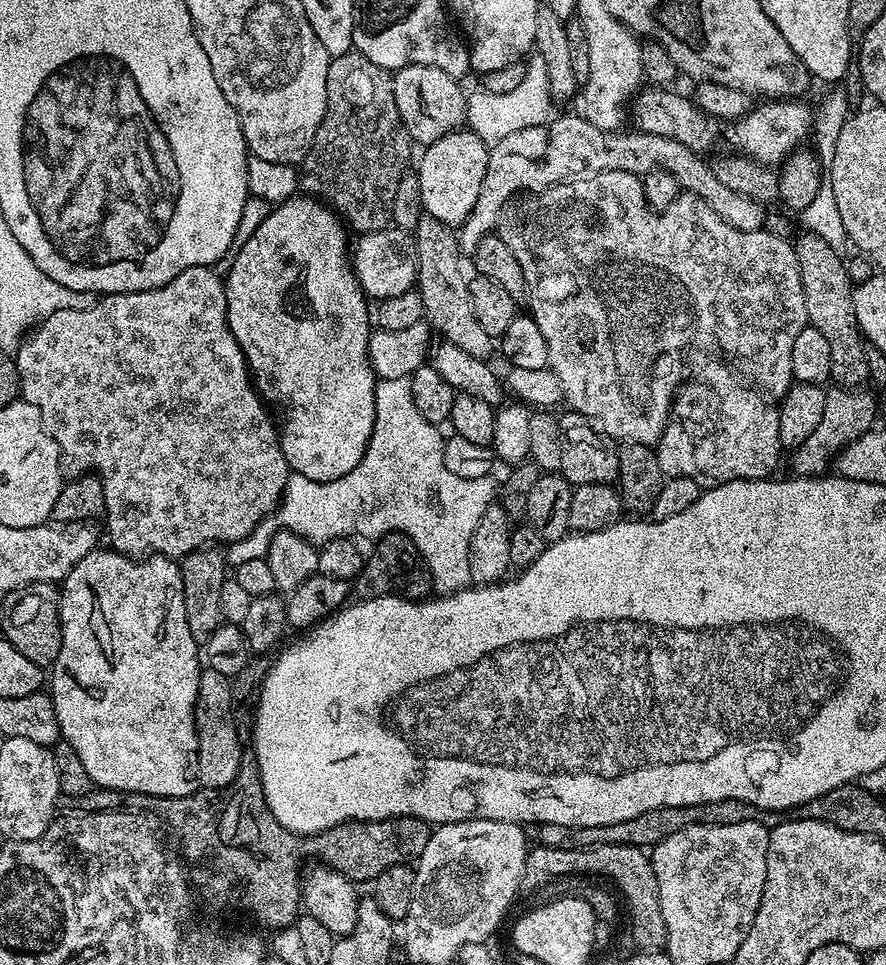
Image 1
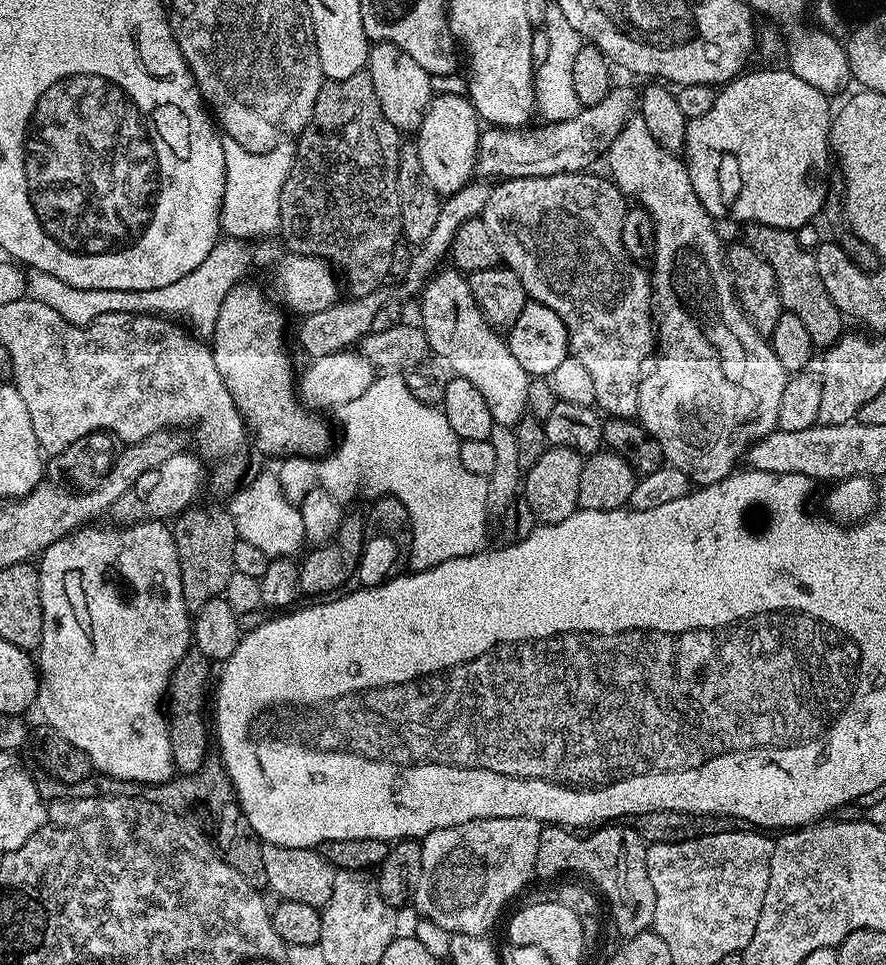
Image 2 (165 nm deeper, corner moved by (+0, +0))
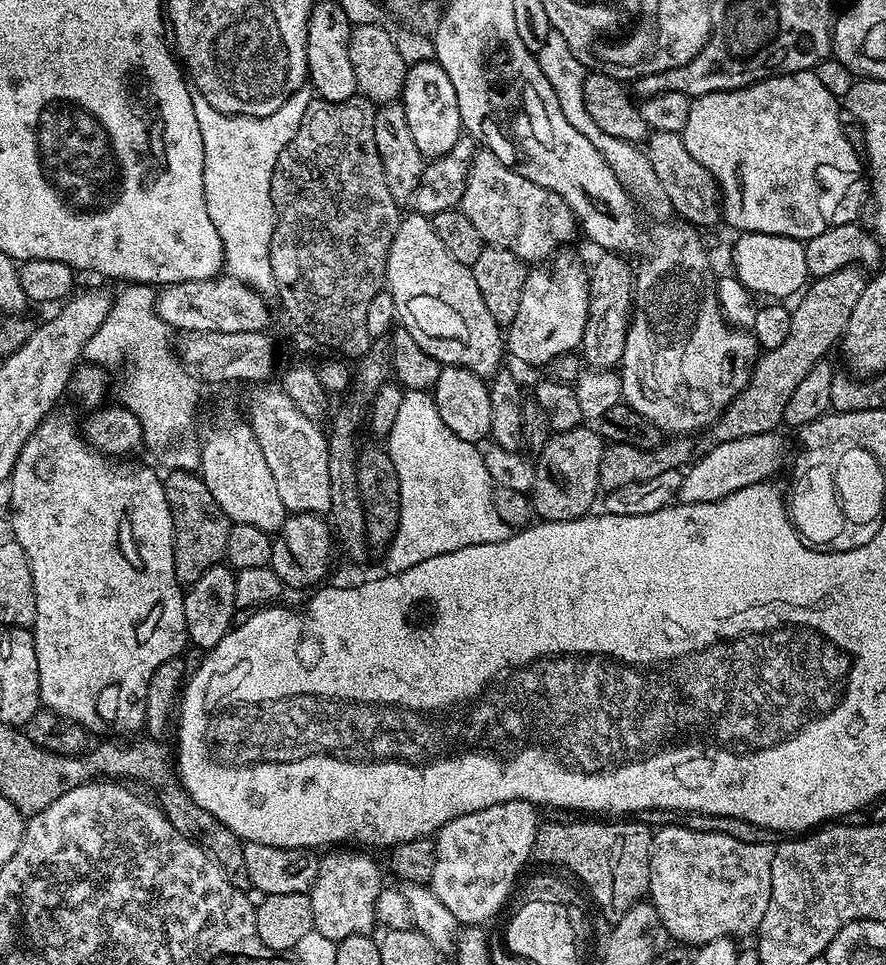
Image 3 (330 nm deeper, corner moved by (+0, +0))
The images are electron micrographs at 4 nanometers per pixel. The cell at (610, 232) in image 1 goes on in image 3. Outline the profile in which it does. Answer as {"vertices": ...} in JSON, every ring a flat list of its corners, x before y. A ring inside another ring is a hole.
{"vertices":[[487,150,477,151,472,157,472,169,468,172,466,190,458,207,466,214,466,218,470,218,470,223,478,229,478,234,482,234,485,245,510,250,519,260,525,262,547,261,557,249,568,246,568,243,578,236,576,216,561,196,538,186,538,182,530,182,530,178,522,178,522,174,498,162,496,155]]}

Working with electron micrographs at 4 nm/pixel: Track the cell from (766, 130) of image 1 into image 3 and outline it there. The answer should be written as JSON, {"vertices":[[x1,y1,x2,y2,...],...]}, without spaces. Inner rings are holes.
{"vertices":[[815,71,796,72,793,76,771,76,765,80,760,80,756,84,751,84,745,88,735,88,729,92,707,92,705,96,697,96,692,100,690,106,690,118,686,118,686,126,683,130,683,138,686,142,686,150,690,150,690,155,716,179,716,184,720,187,722,197,722,220,726,225,737,228,737,233,757,232,758,234,772,234,789,236,792,239,808,241,822,230,851,224,859,221,860,207,866,204,866,168,862,163,861,153,854,145,848,141,848,136,844,133,844,124,840,121,842,116,841,101,822,82,818,82]]}

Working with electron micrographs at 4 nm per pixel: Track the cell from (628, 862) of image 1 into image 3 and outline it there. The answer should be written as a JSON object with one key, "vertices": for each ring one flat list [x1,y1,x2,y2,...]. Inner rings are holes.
{"vertices":[[600,818,572,819,576,820,569,824,541,823,537,827,535,859,569,868,588,887,589,894,608,908,611,919,620,920,630,906,648,896,653,829,639,822,631,824,628,818,617,819,617,824,603,824]]}

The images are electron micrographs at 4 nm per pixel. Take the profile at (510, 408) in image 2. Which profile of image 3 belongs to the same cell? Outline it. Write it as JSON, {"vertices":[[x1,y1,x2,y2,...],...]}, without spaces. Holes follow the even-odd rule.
{"vertices":[[408,214,401,219,398,230,394,234,394,242,390,242,390,250,386,258,386,290,392,296,392,301,396,307,399,327,410,330,410,335,413,336,414,342,418,342,418,346,422,346,422,350,426,350,426,354,434,357,441,366,453,364,485,378,491,378,501,371,502,364,500,364,500,359,505,359,506,356,506,340,502,335,501,325,496,324,494,318,490,318,490,310,486,310,486,302,482,302,482,293,478,290,478,282,474,282,474,274,471,267,458,262,458,258,454,258,448,253,446,246,442,246,442,241,438,239,438,234,434,234,434,226,429,217,419,214]]}

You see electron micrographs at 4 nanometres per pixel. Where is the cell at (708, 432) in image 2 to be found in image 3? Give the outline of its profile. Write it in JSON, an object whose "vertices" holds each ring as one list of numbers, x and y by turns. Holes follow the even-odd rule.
{"vertices":[[676,222,678,224,656,224,652,228,652,249,648,252,648,257,645,258,644,261,635,269,634,272,634,303,631,307,631,319,628,326,628,333,626,334,625,340,625,352,621,356,621,360,618,365,618,371,620,374,620,394,623,400,623,403,627,404,628,406,632,407,634,411,637,411,638,414,643,416,643,418,648,418,650,422,654,424,654,426,661,429,664,434,693,434,692,432,696,432,699,428,707,429,709,425,715,422,721,414,725,410,727,410,729,404,731,404,732,400,735,396,738,395,746,387,749,380,752,379,752,366,756,363,756,358,758,355,758,345,756,343,756,337,752,335,751,331,748,330,741,330,725,320,724,315,720,313,720,297,718,295,718,288,717,285,714,283,714,276,712,280,712,260,708,257,708,248,704,245,704,240,699,231,693,225,687,222]]}

